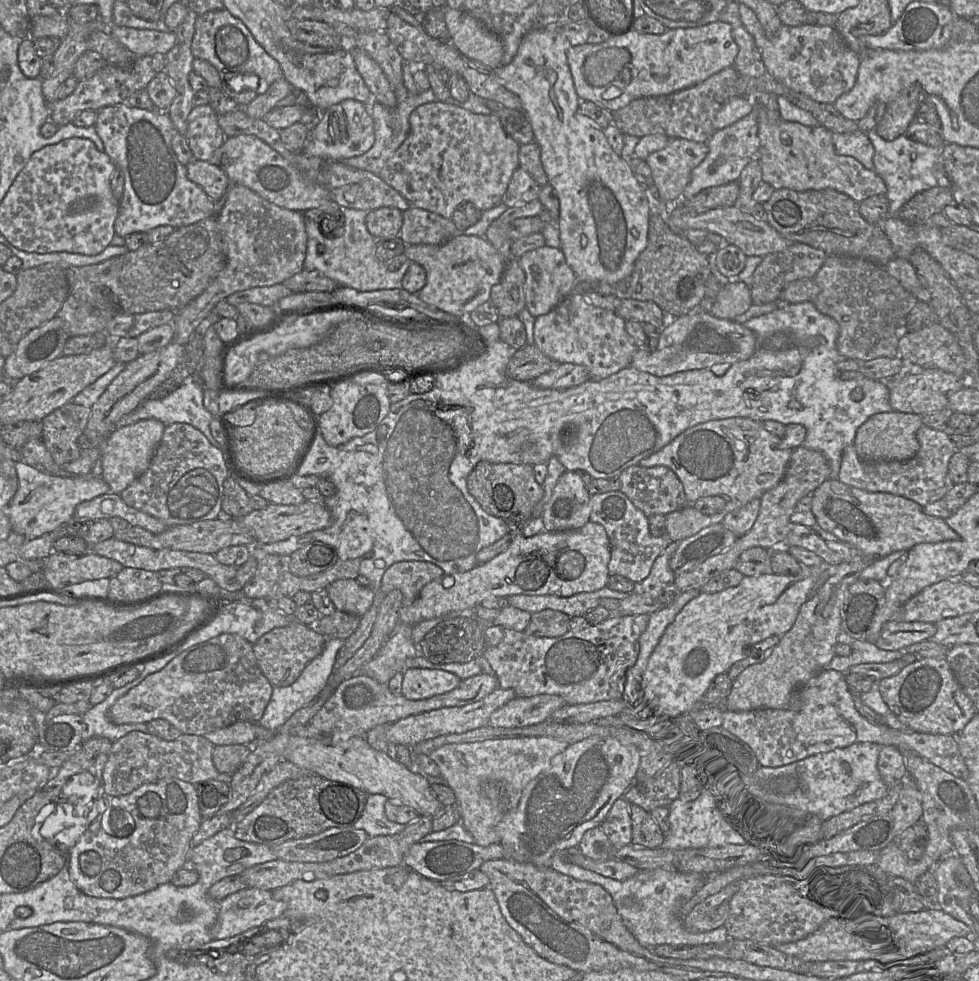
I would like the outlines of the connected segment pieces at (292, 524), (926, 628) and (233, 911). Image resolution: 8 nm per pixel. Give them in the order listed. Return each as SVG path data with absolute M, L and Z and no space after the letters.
M305 500L297 505L280 505L269 503L261 510L252 510L248 515L236 519L245 527L254 541L274 543L286 540L291 536L302 535L311 531L321 530L331 524L331 515L322 500Z
M892 618L882 626L875 645L882 650L904 650L912 644L929 640L935 633L935 624L905 622Z
M245 888L219 901L219 914L211 927L213 940L231 938L251 928L280 918L286 904L272 897L272 892Z

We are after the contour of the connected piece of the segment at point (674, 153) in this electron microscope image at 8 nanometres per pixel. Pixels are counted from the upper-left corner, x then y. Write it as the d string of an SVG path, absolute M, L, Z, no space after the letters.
M675 138L663 149L652 152L645 161L651 169L657 198L671 206L679 202L693 170L708 151L707 143Z

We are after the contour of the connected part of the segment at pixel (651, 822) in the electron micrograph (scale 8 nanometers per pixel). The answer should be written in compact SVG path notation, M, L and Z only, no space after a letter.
M629 804L629 811L632 821L631 844L649 849L661 847L665 835L651 814L633 804Z

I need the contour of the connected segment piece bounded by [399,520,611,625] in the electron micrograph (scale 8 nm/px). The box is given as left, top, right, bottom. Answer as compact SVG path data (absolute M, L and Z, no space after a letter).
M506 520L511 536L508 548L486 563L455 575L442 575L426 584L409 606L399 611L399 623L415 625L450 612L473 610L487 598L512 595L569 597L607 586L610 542L601 524L588 521L580 528L544 531L531 537L522 534L522 523Z

